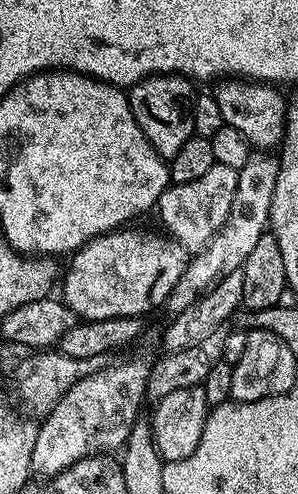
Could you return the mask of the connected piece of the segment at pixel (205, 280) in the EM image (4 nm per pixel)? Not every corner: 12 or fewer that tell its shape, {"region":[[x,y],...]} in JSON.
{"region":[[280,160],[237,170],[225,224],[176,276],[178,316],[243,268],[270,227]]}

